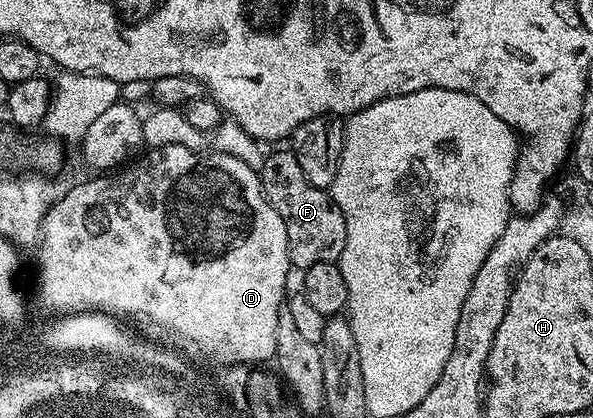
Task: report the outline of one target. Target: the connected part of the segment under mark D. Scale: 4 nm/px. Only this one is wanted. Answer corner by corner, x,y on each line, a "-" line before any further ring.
163,146
149,148
145,153
147,154
142,160
134,159
128,166
112,174
97,174
93,176
94,180
85,180
82,184
75,185
70,192
68,189
60,200
53,203
52,210
43,218
41,238
35,248
38,302
51,312
49,314
104,310
117,318
130,316
131,319
138,320
149,328
158,328
159,331
166,332
178,344
177,348
184,350
190,357
206,356
209,360
218,360
221,366
233,364
261,366
265,364
264,360
272,361
275,357
275,326
279,326
279,314
283,311
283,301
287,296
285,283
289,280
291,265
287,226
283,226
283,218
279,218
279,214
275,214
275,210
267,202
261,189
259,172
251,170
246,162
226,152
214,150
197,152
184,146

